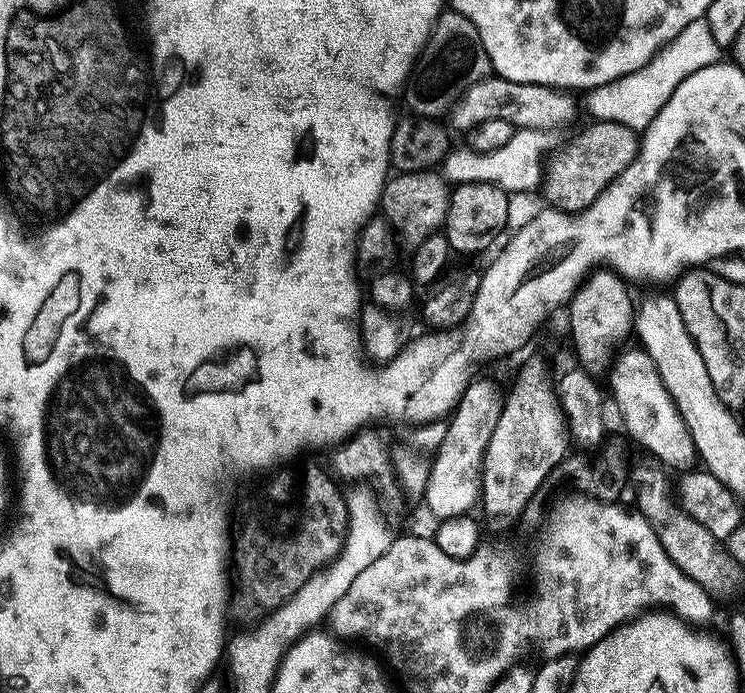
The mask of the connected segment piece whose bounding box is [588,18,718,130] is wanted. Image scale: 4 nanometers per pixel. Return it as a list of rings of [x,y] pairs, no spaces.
[[[701,18],[690,22],[673,40],[669,40],[659,52],[638,70],[625,76],[619,76],[614,82],[591,89],[588,108],[597,121],[615,122],[633,130],[643,130],[651,124],[652,119],[666,106],[666,102],[678,90],[678,86],[690,74],[706,66],[717,63],[718,49],[714,34],[710,32],[707,19]]]

